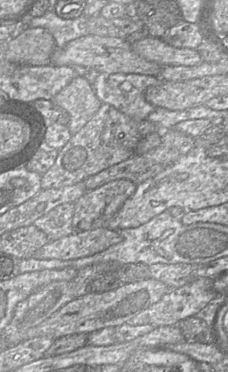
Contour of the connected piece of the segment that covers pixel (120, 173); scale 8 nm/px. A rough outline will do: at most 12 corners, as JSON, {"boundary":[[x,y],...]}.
{"boundary":[[163,130],[158,147],[86,178],[87,191],[120,179],[138,185],[194,146]]}

